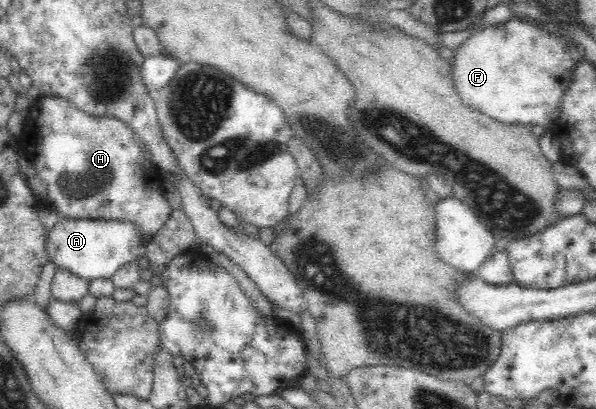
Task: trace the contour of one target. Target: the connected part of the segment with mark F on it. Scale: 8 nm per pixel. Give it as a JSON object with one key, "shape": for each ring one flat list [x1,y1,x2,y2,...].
{"shape":[[523,19,474,32,456,48,455,60,450,67,457,94,465,104,507,124,537,125,549,130,560,115,562,96,572,83,576,62,576,54,561,36]]}

